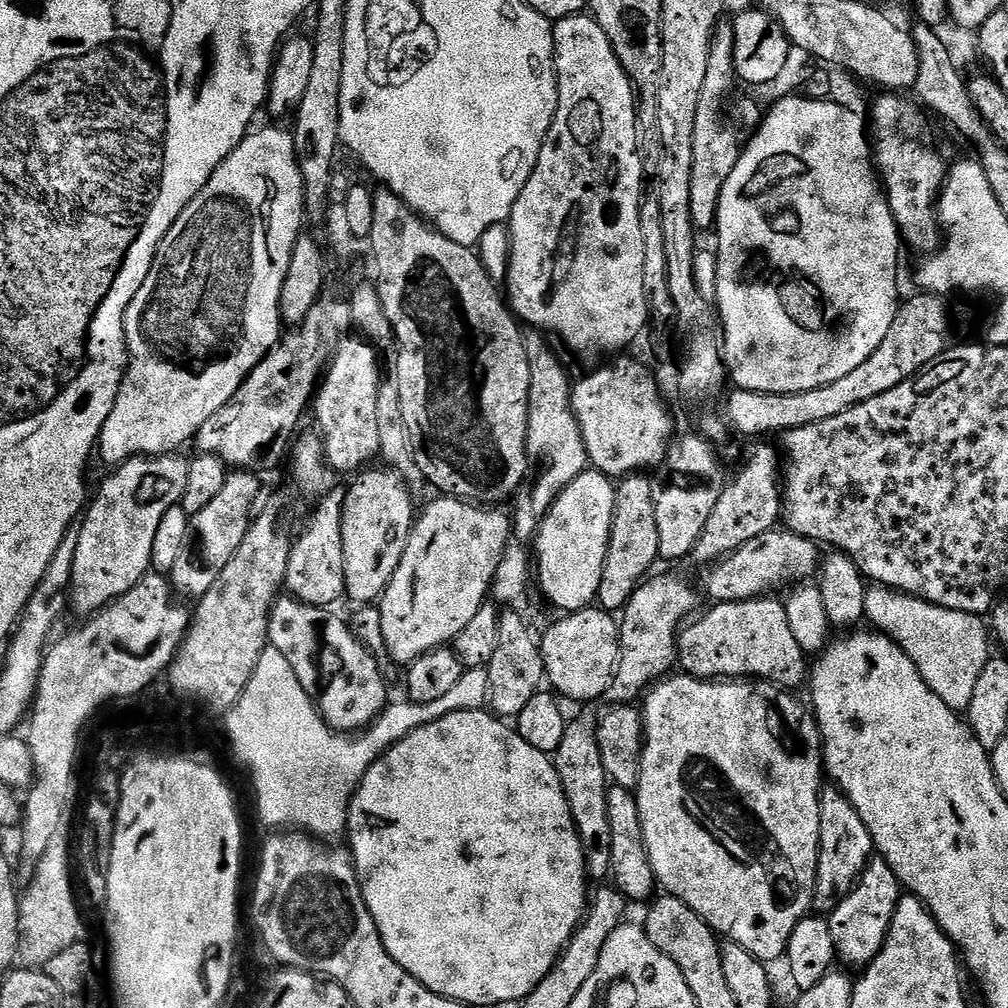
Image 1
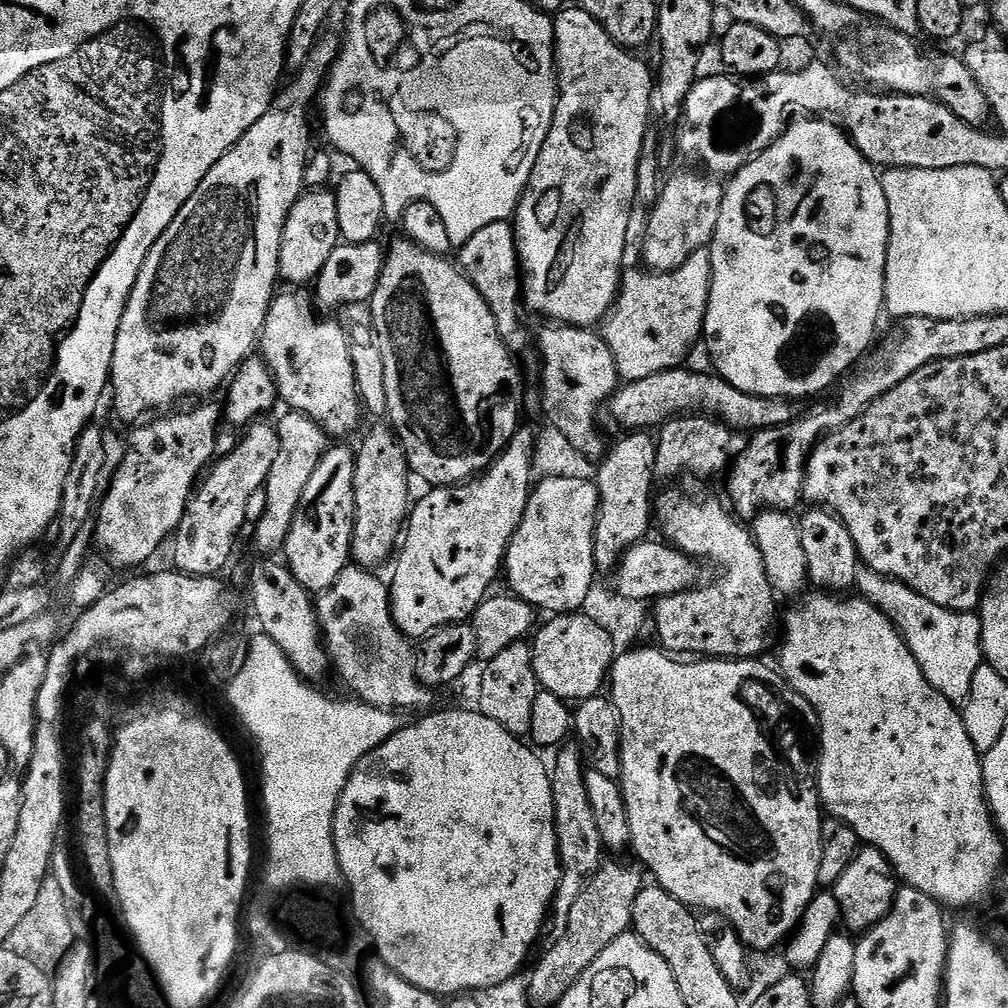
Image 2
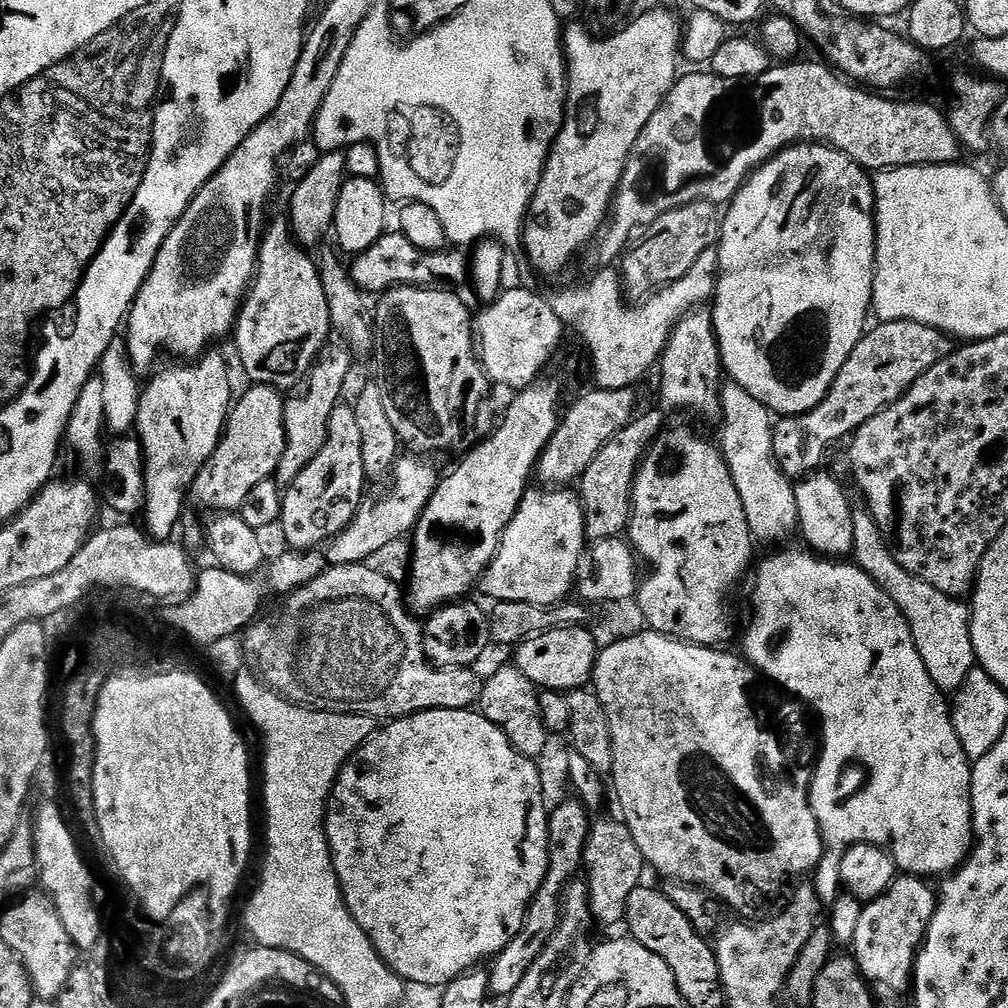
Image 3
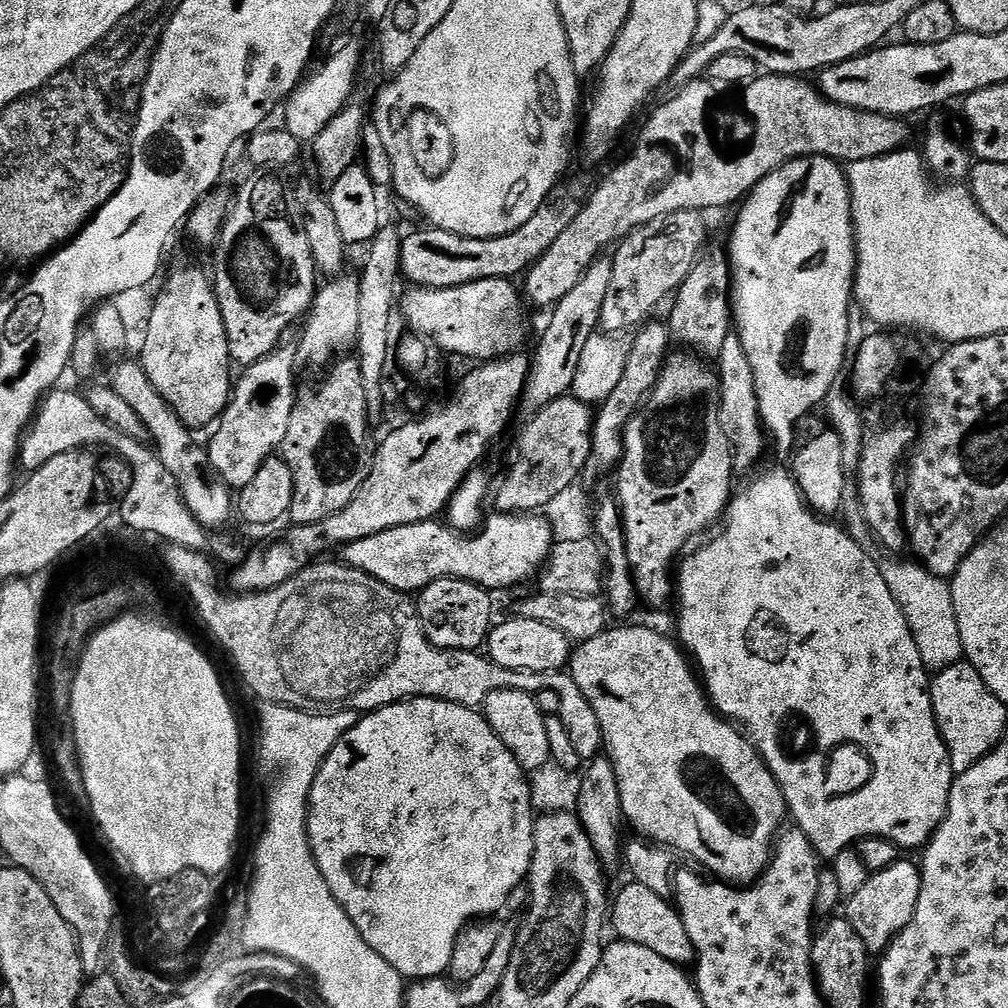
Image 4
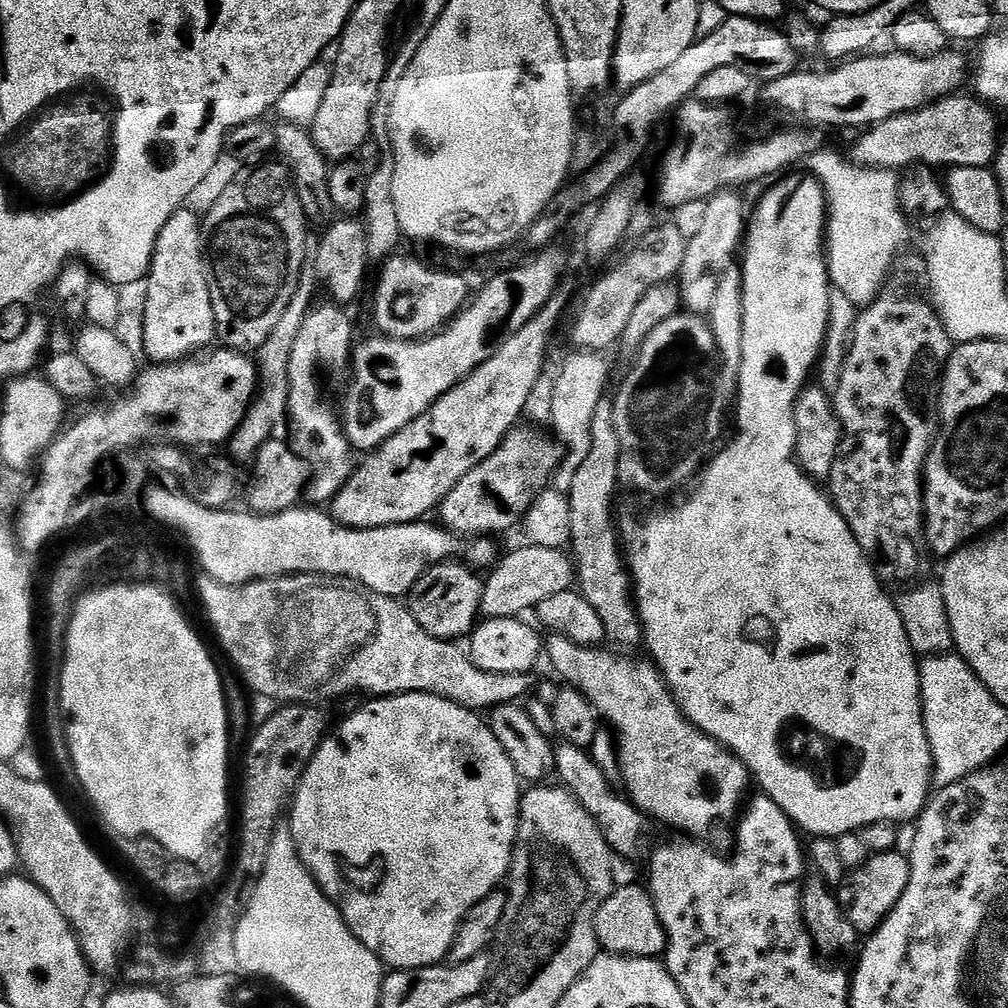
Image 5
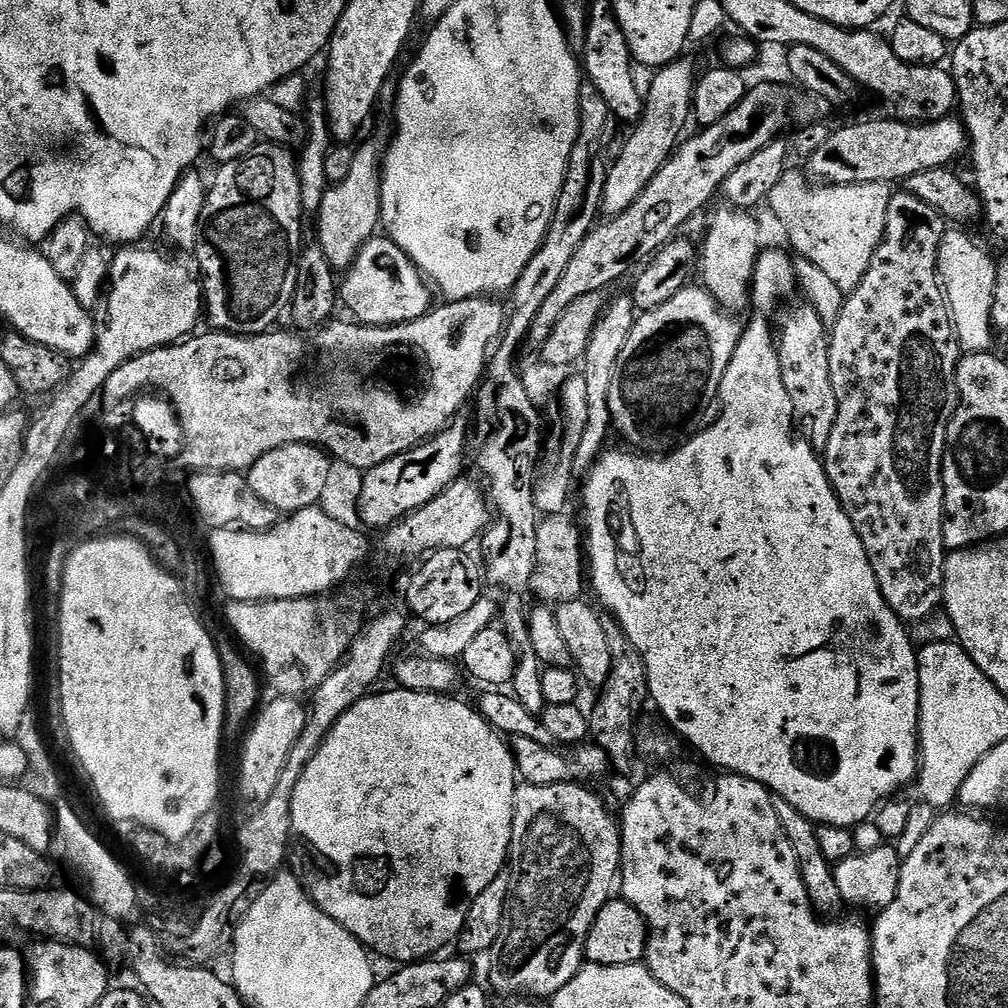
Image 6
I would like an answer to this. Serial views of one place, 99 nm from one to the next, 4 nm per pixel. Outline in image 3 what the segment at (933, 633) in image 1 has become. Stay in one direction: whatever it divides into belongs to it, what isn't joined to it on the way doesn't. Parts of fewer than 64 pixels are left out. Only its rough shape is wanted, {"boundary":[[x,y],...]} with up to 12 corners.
{"boundary":[[867,507],[851,559],[900,607],[926,671],[954,694],[977,667],[972,614],[894,558]]}

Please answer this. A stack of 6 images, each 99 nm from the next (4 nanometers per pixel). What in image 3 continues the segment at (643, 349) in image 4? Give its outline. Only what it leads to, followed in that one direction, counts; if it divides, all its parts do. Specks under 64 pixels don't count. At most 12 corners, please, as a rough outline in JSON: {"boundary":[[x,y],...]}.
{"boundary":[[637,415],[578,481],[589,541],[620,536],[661,428]]}

